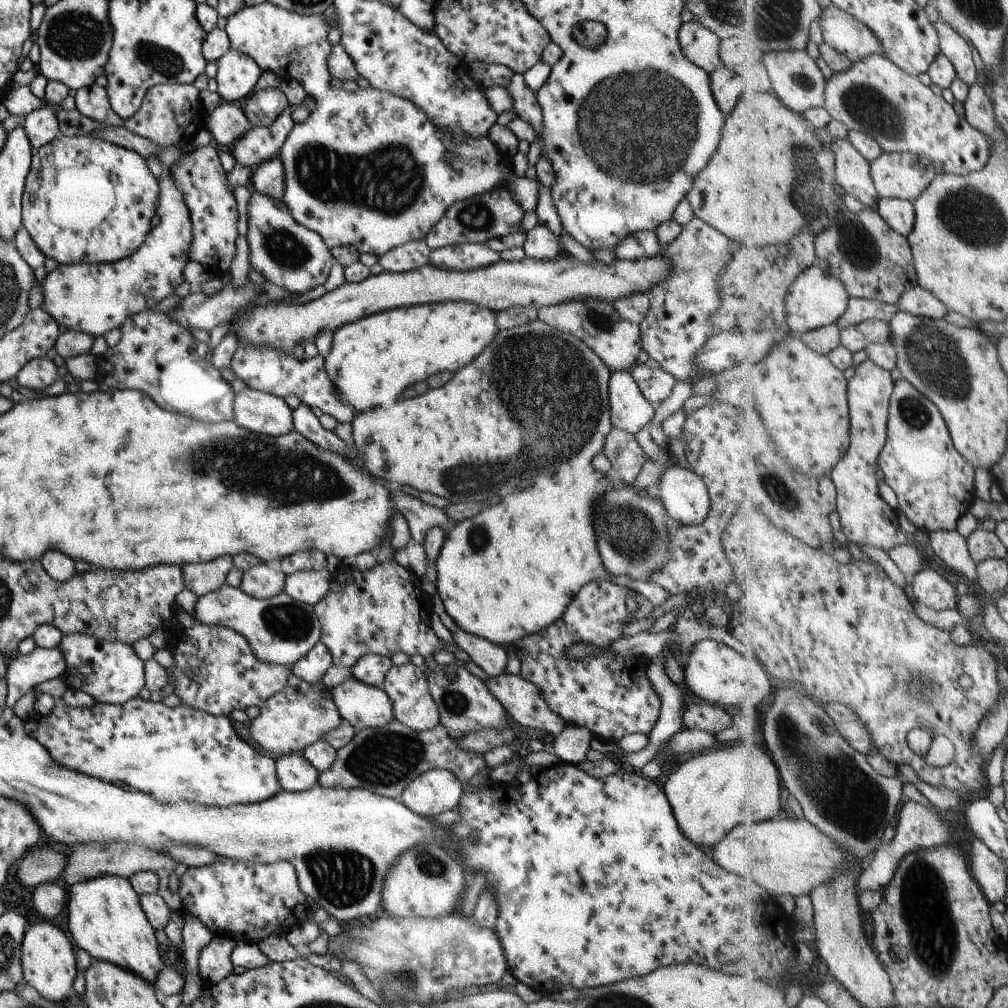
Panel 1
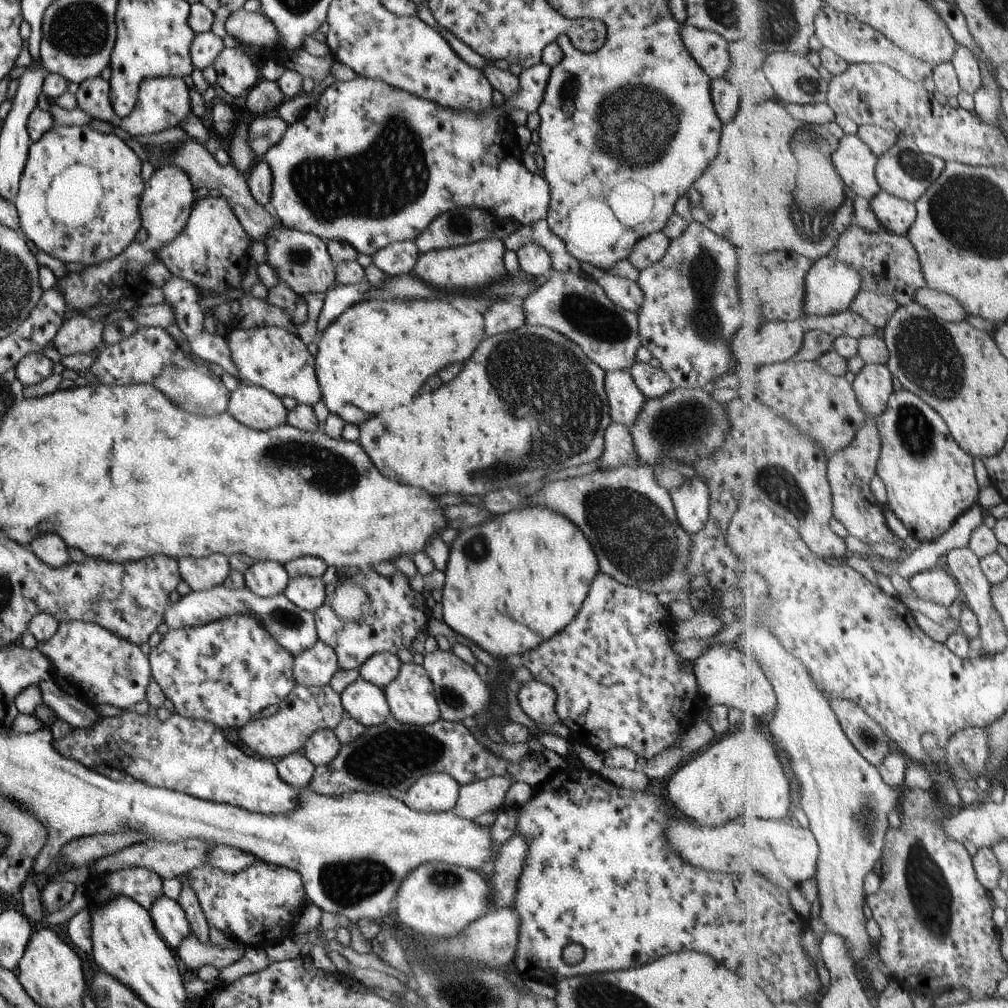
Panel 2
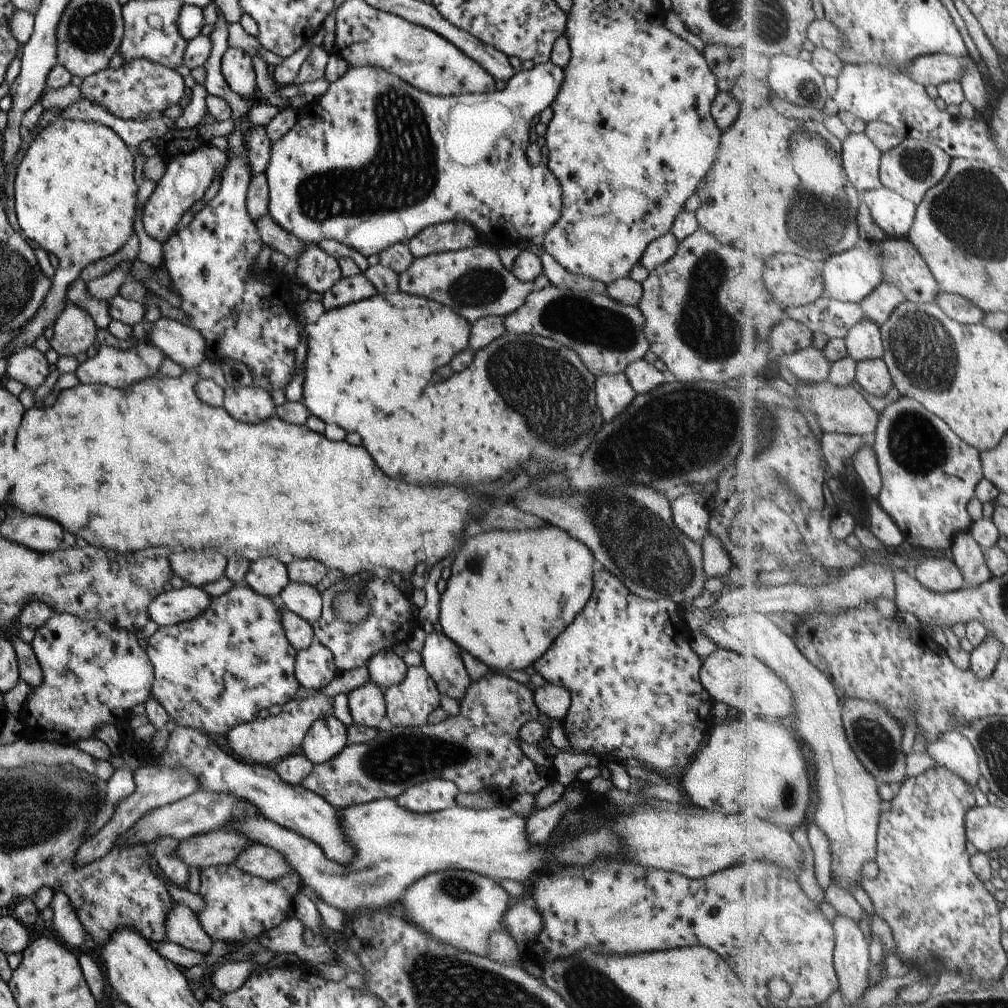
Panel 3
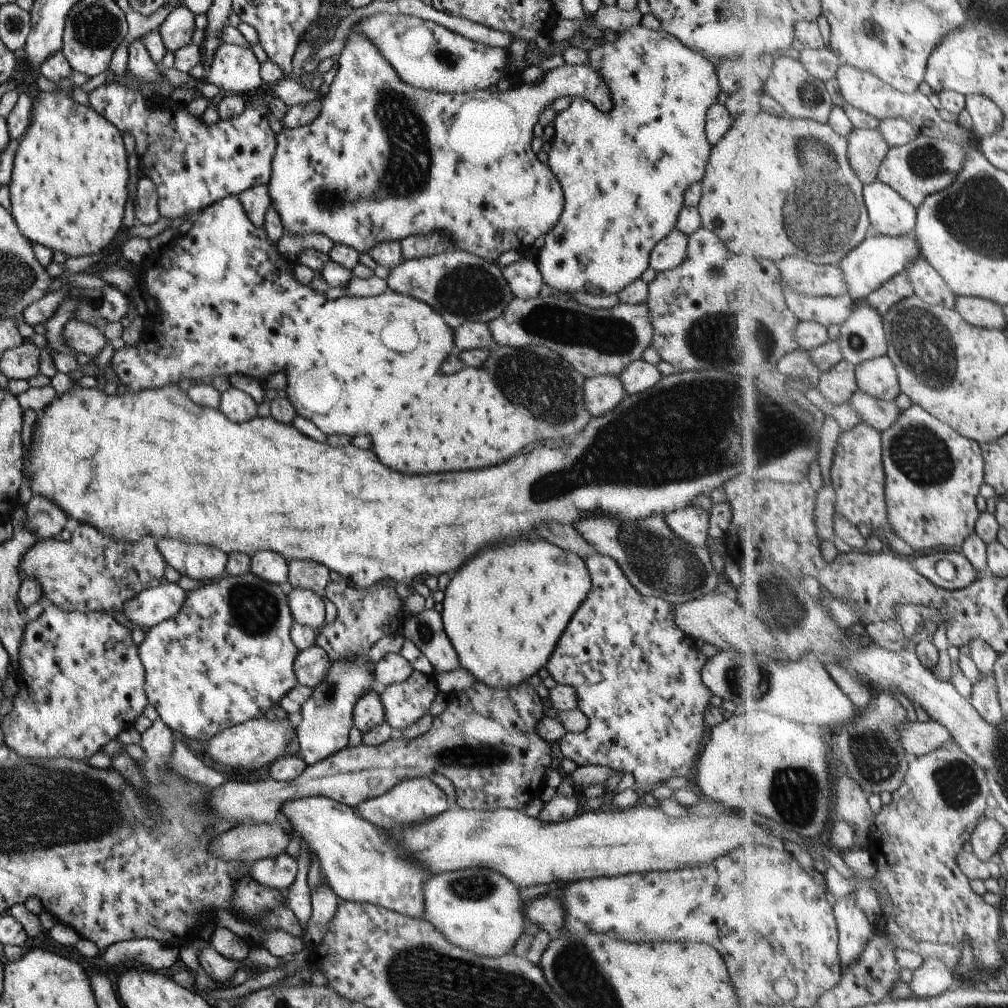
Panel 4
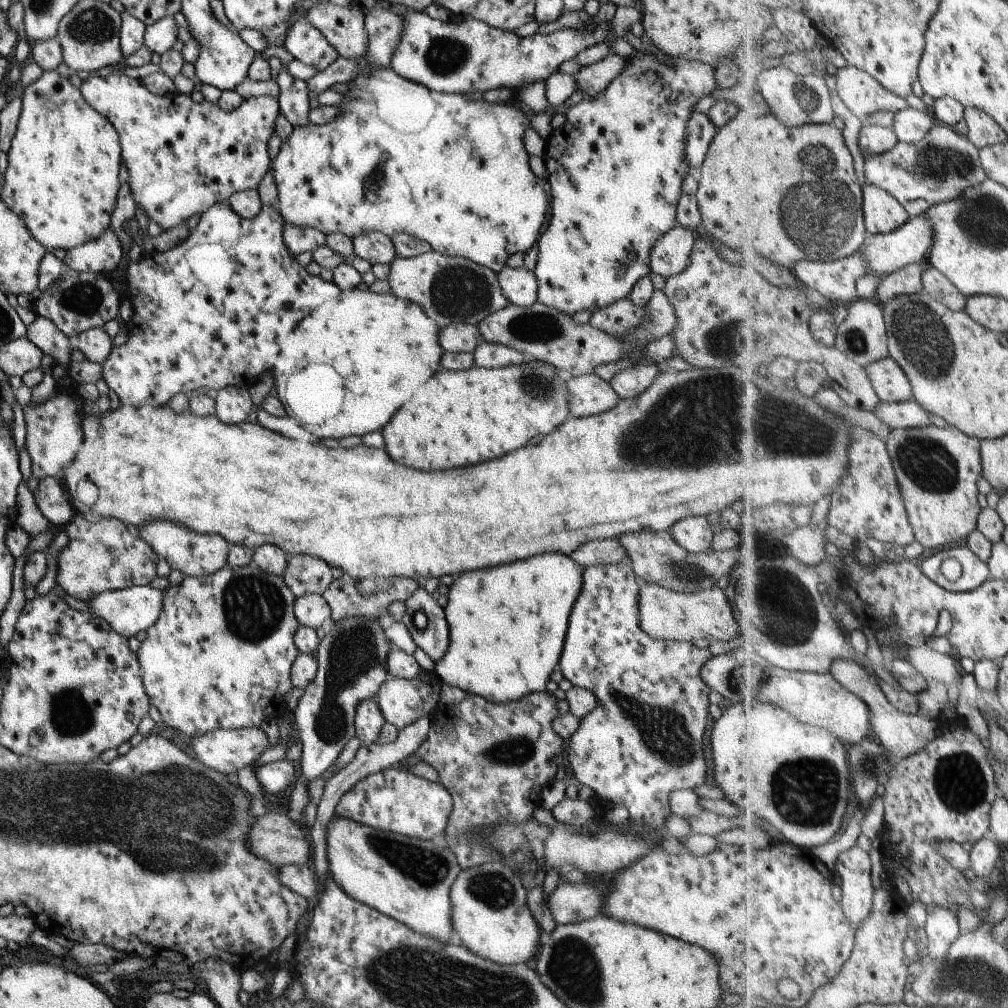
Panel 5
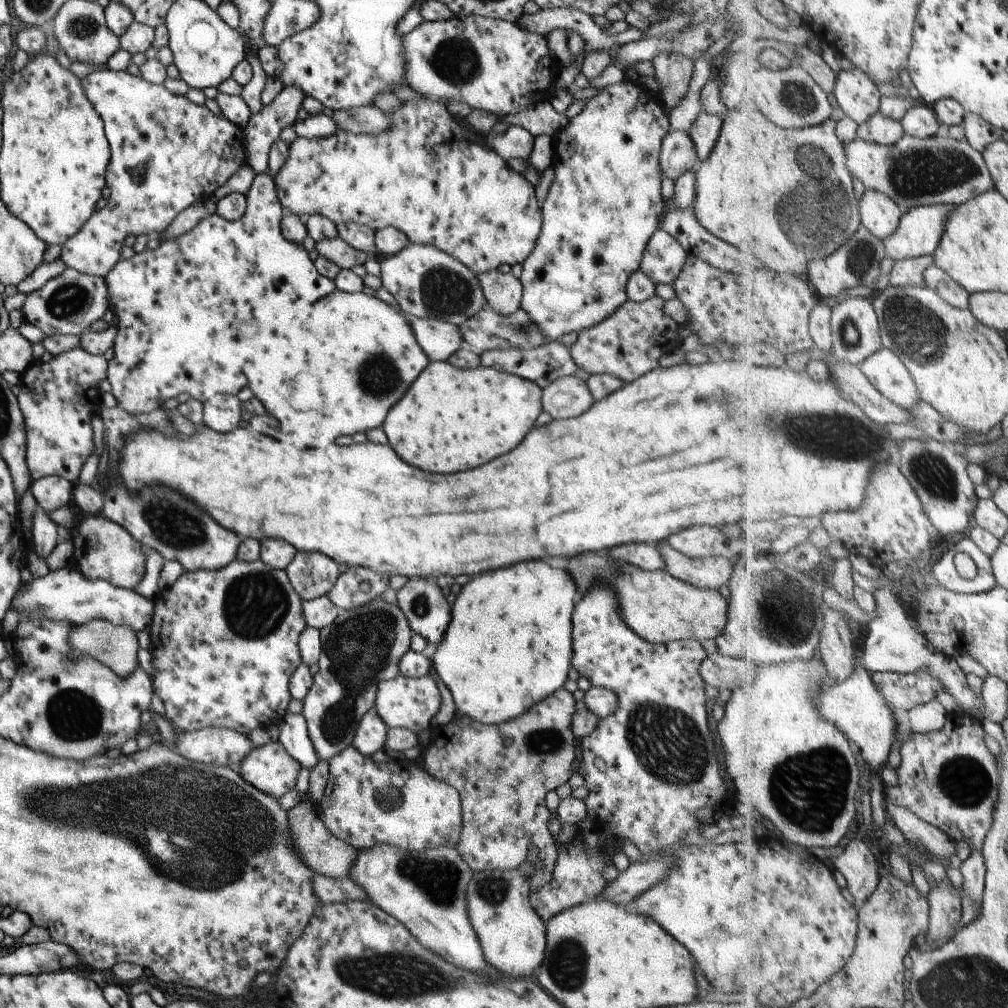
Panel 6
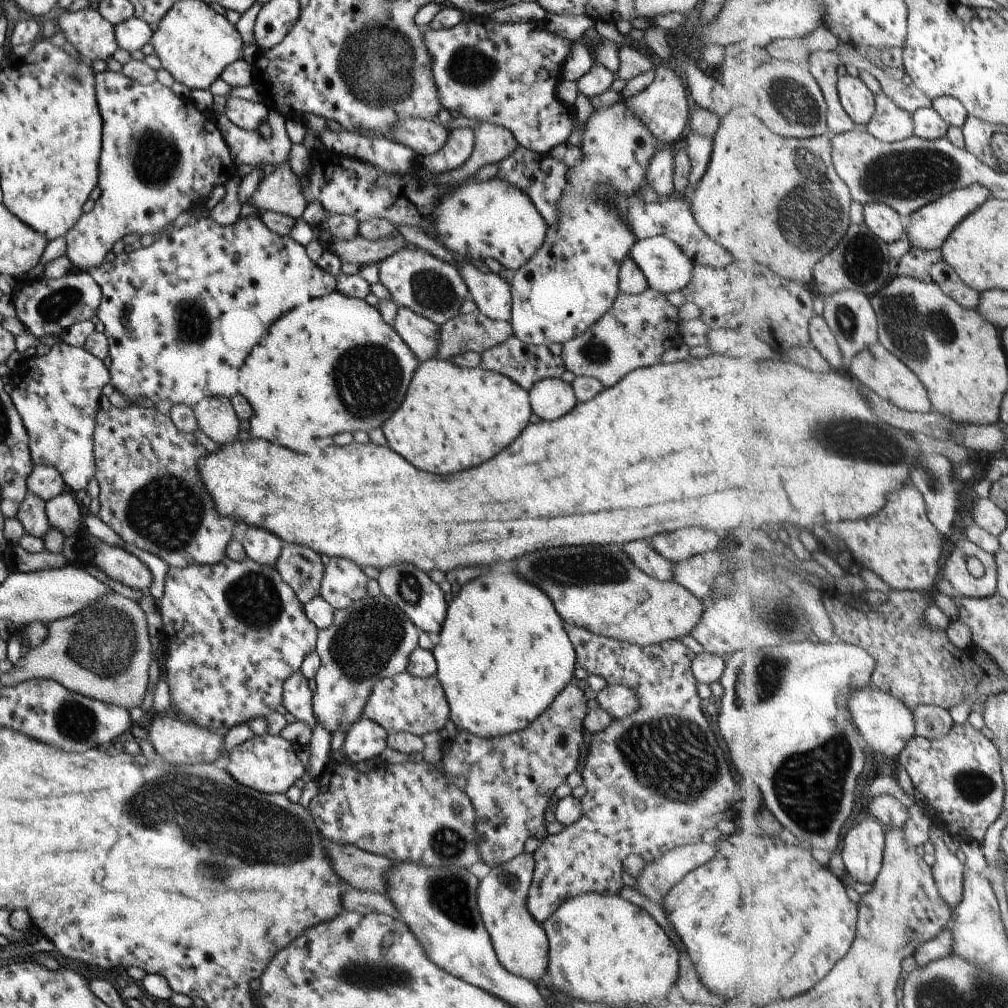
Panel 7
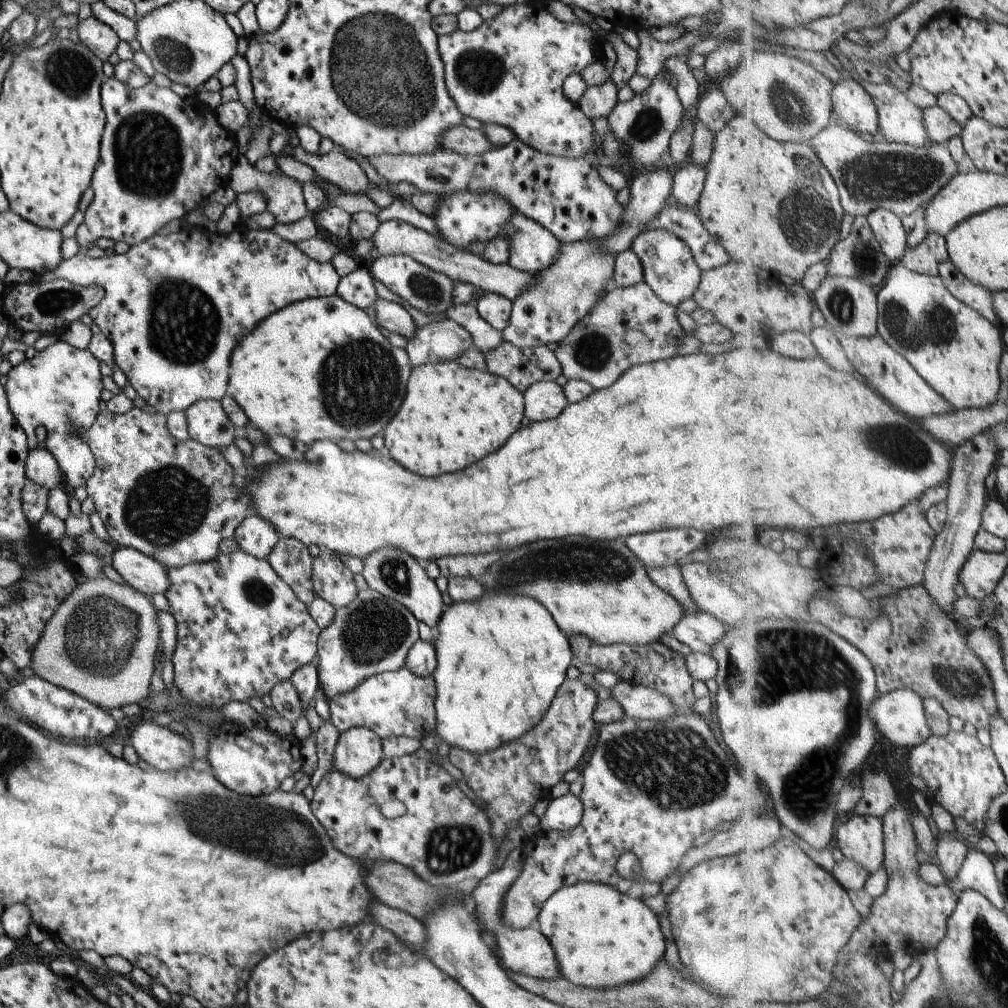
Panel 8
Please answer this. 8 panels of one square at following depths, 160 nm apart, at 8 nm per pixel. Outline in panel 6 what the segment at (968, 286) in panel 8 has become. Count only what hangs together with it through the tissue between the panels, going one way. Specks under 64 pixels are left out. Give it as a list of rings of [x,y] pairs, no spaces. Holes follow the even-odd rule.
[[[933,265],[926,271],[926,280],[930,288],[937,290],[953,306],[970,309],[971,294],[957,280],[954,280],[947,270]]]

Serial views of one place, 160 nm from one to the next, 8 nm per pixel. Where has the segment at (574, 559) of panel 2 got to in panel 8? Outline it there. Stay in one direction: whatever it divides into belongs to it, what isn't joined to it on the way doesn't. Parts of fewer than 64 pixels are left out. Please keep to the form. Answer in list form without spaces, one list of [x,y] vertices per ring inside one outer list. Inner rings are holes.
[[[484,590],[483,596],[476,598],[473,602],[459,601],[445,607],[436,627],[439,634],[437,639],[432,642],[436,654],[436,667],[431,674],[436,688],[436,697],[434,698],[436,725],[434,732],[436,737],[450,744],[450,748],[459,747],[472,753],[485,753],[519,738],[519,735],[531,730],[535,723],[539,722],[550,705],[558,686],[568,674],[572,673],[569,665],[572,654],[566,634],[553,622],[553,618],[547,614],[547,610],[543,606],[539,606],[539,602],[535,602],[533,598],[511,596],[511,594],[495,594],[495,592]]]

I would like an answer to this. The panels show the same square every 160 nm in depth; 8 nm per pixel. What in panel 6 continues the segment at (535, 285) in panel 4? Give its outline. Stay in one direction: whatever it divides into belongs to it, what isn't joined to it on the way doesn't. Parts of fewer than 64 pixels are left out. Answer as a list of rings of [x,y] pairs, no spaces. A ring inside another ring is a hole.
[[[496,269],[477,272],[475,278],[477,278],[483,298],[487,302],[486,306],[495,314],[507,316],[519,309],[521,282],[515,276],[511,276],[507,271],[502,273]]]

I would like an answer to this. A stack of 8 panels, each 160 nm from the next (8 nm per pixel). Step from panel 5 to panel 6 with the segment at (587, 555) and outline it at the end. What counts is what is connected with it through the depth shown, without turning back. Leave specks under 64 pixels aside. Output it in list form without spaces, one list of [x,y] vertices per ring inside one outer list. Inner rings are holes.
[[[621,544],[607,552],[613,560],[627,562],[645,571],[662,570],[664,561],[659,554],[659,544]]]

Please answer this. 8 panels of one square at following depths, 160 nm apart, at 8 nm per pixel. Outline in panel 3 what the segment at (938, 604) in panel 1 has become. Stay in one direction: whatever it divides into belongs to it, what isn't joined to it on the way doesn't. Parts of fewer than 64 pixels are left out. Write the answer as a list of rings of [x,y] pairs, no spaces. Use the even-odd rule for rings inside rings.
[[[925,558],[917,565],[915,577],[934,592],[952,592],[966,587],[965,574],[954,559]]]

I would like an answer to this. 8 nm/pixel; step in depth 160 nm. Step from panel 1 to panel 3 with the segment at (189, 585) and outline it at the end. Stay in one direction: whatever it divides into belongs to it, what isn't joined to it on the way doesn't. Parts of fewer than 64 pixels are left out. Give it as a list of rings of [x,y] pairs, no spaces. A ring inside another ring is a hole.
[[[181,552],[167,554],[172,573],[183,580],[183,583],[193,587],[211,584],[224,576],[226,559],[221,554],[211,552]]]

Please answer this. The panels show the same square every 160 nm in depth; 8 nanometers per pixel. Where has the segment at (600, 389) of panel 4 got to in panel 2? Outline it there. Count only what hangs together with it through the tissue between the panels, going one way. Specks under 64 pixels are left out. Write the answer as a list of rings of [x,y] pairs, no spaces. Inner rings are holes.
[[[627,370],[609,371],[604,376],[603,384],[611,422],[629,428],[640,414],[640,410],[645,404],[646,398],[635,386],[635,383],[633,382],[633,379]]]

